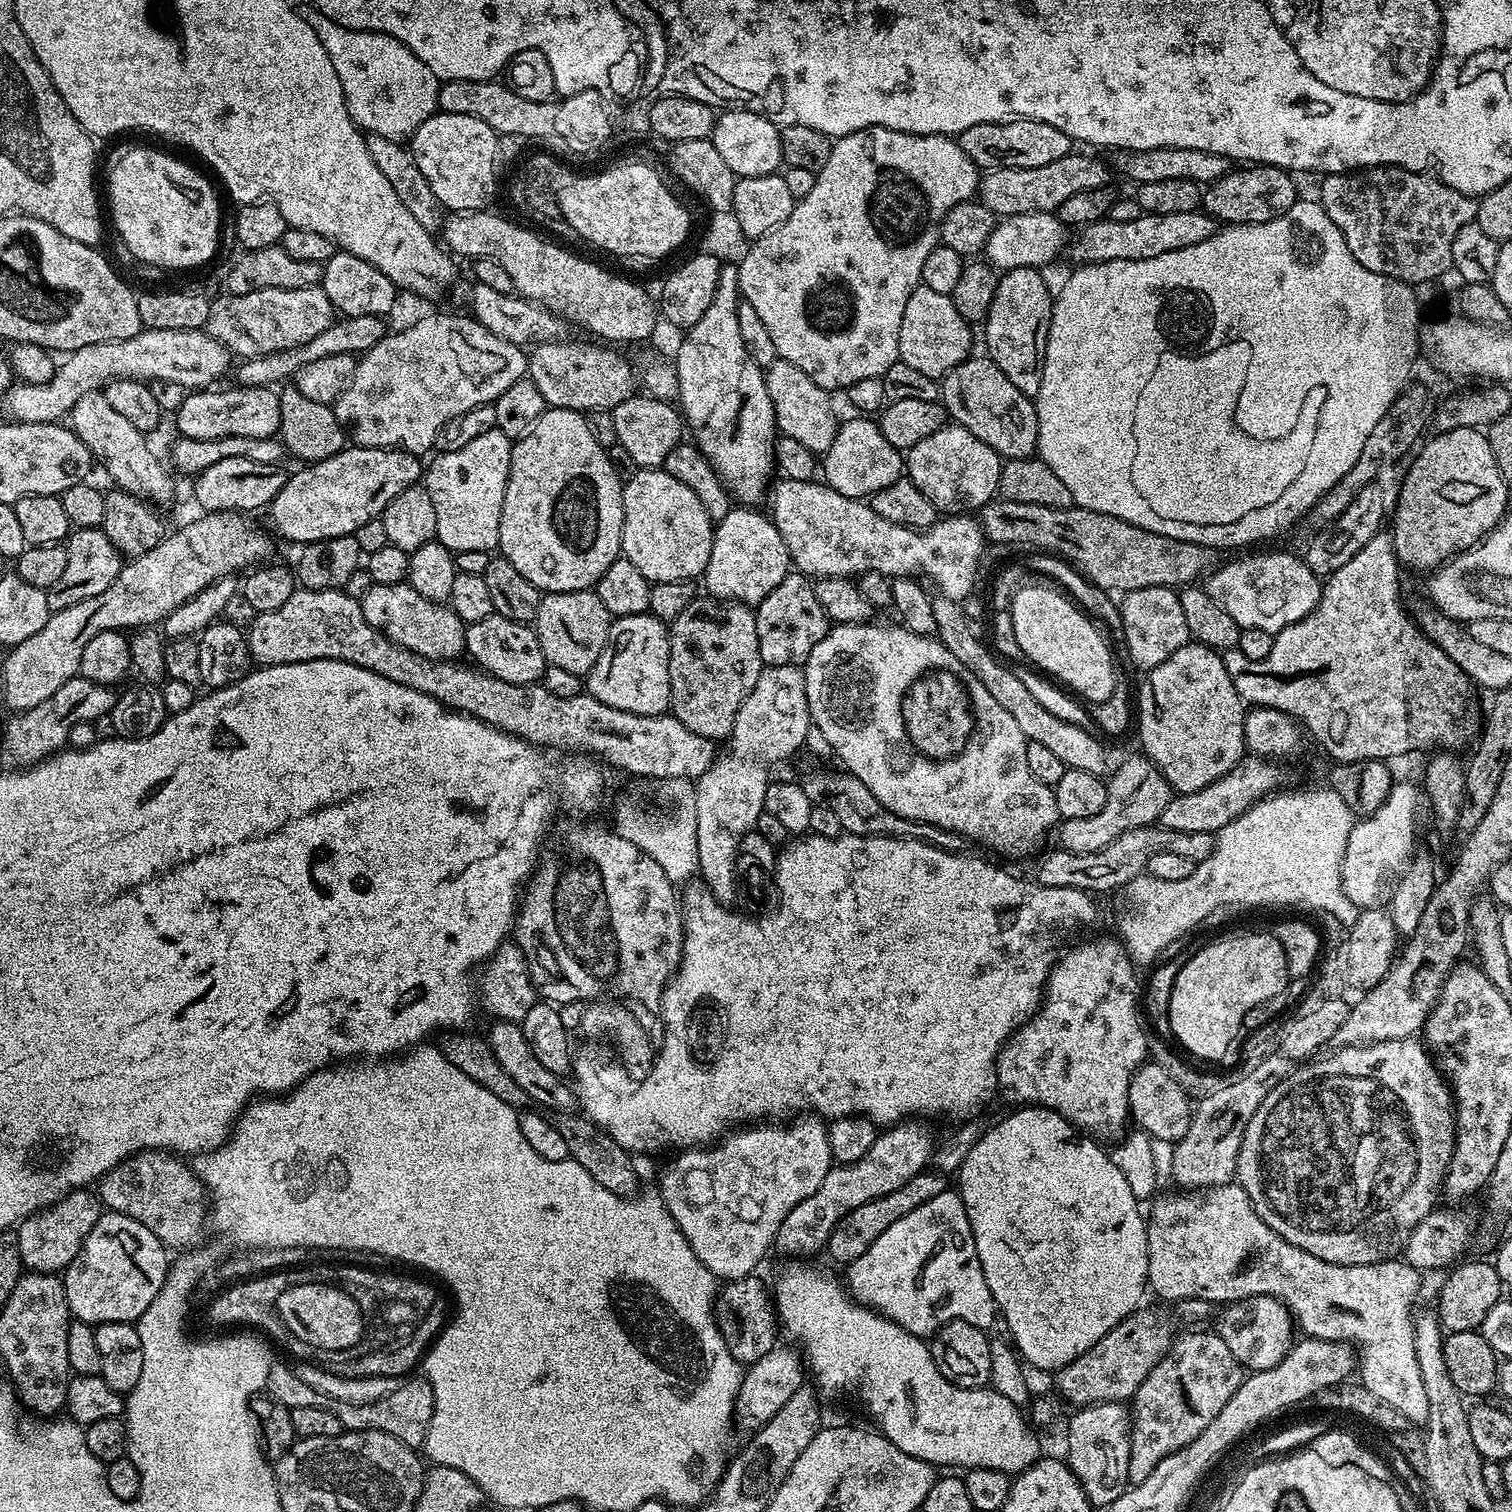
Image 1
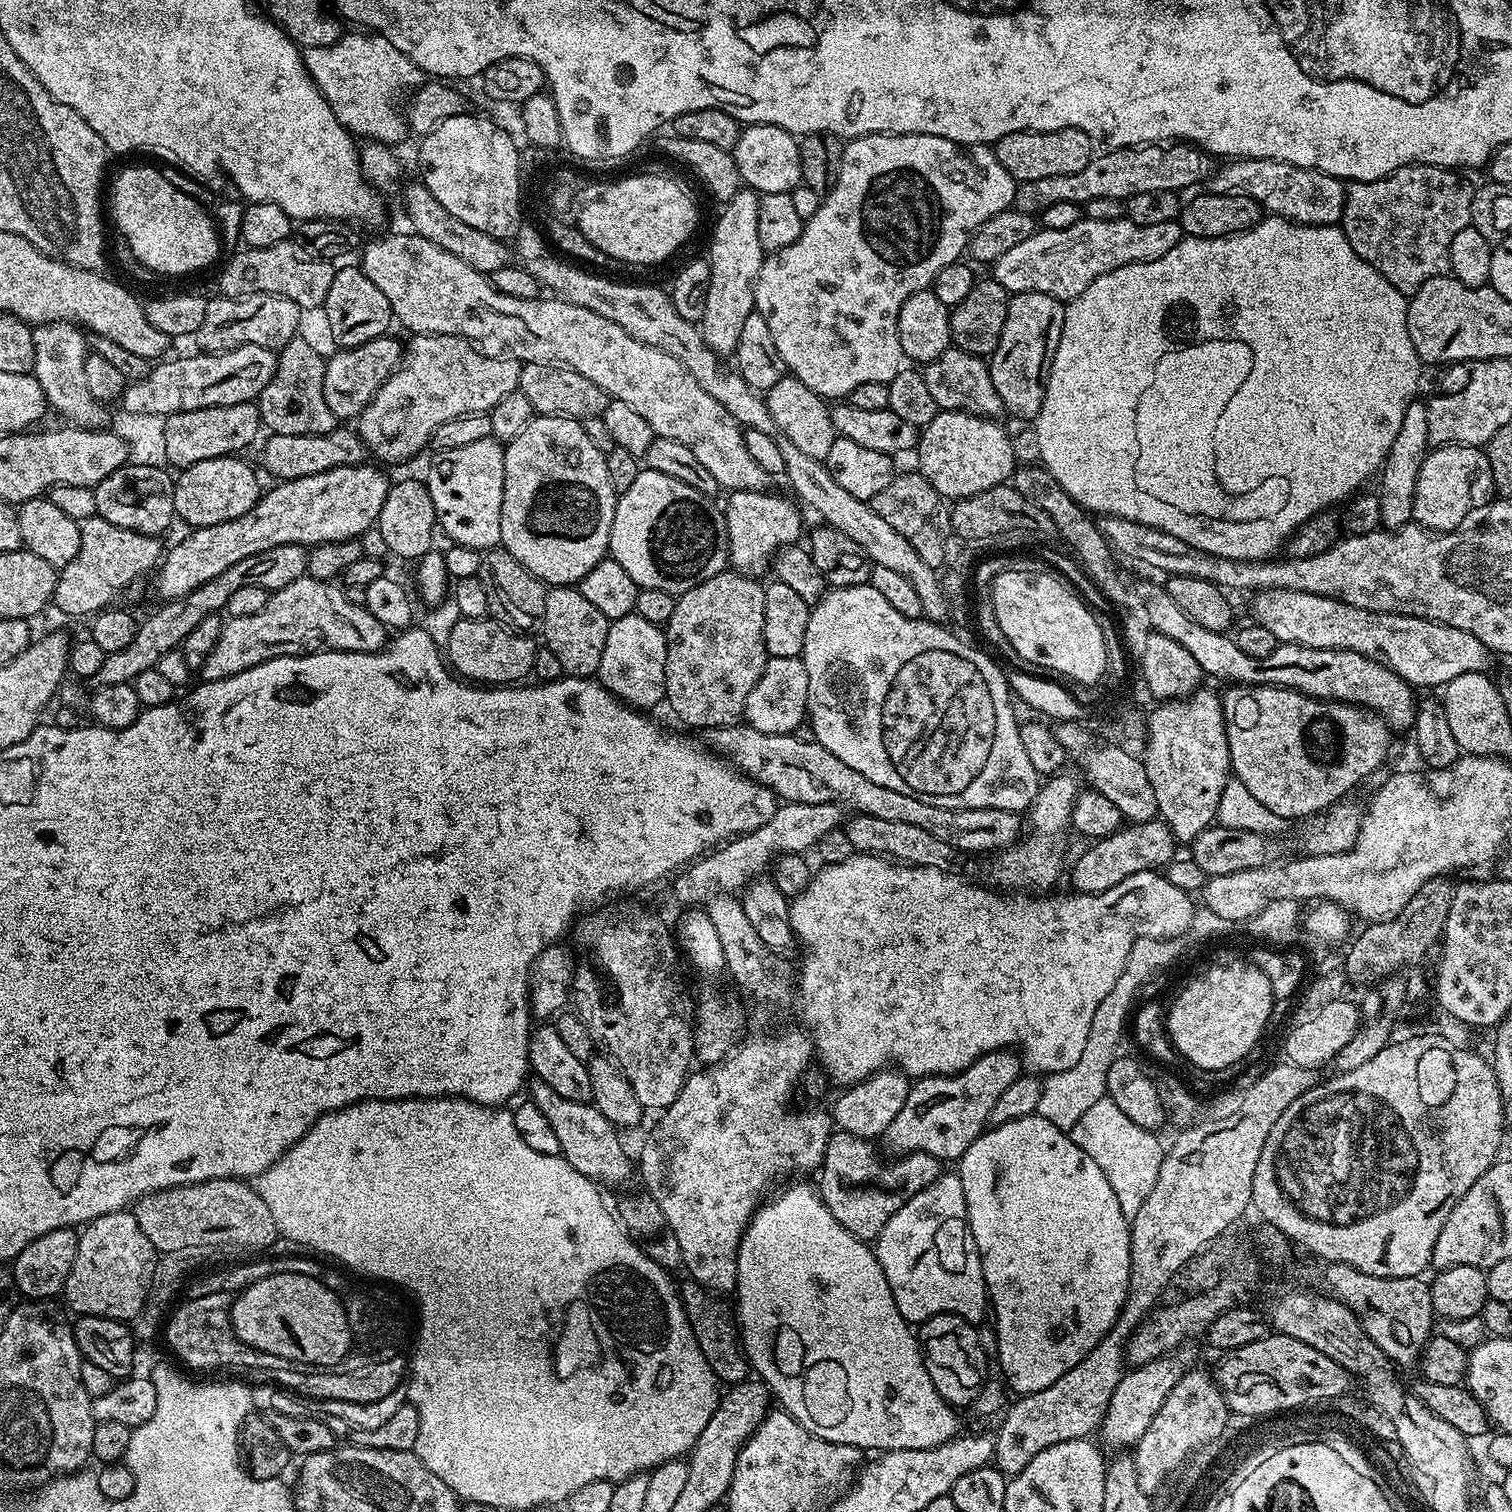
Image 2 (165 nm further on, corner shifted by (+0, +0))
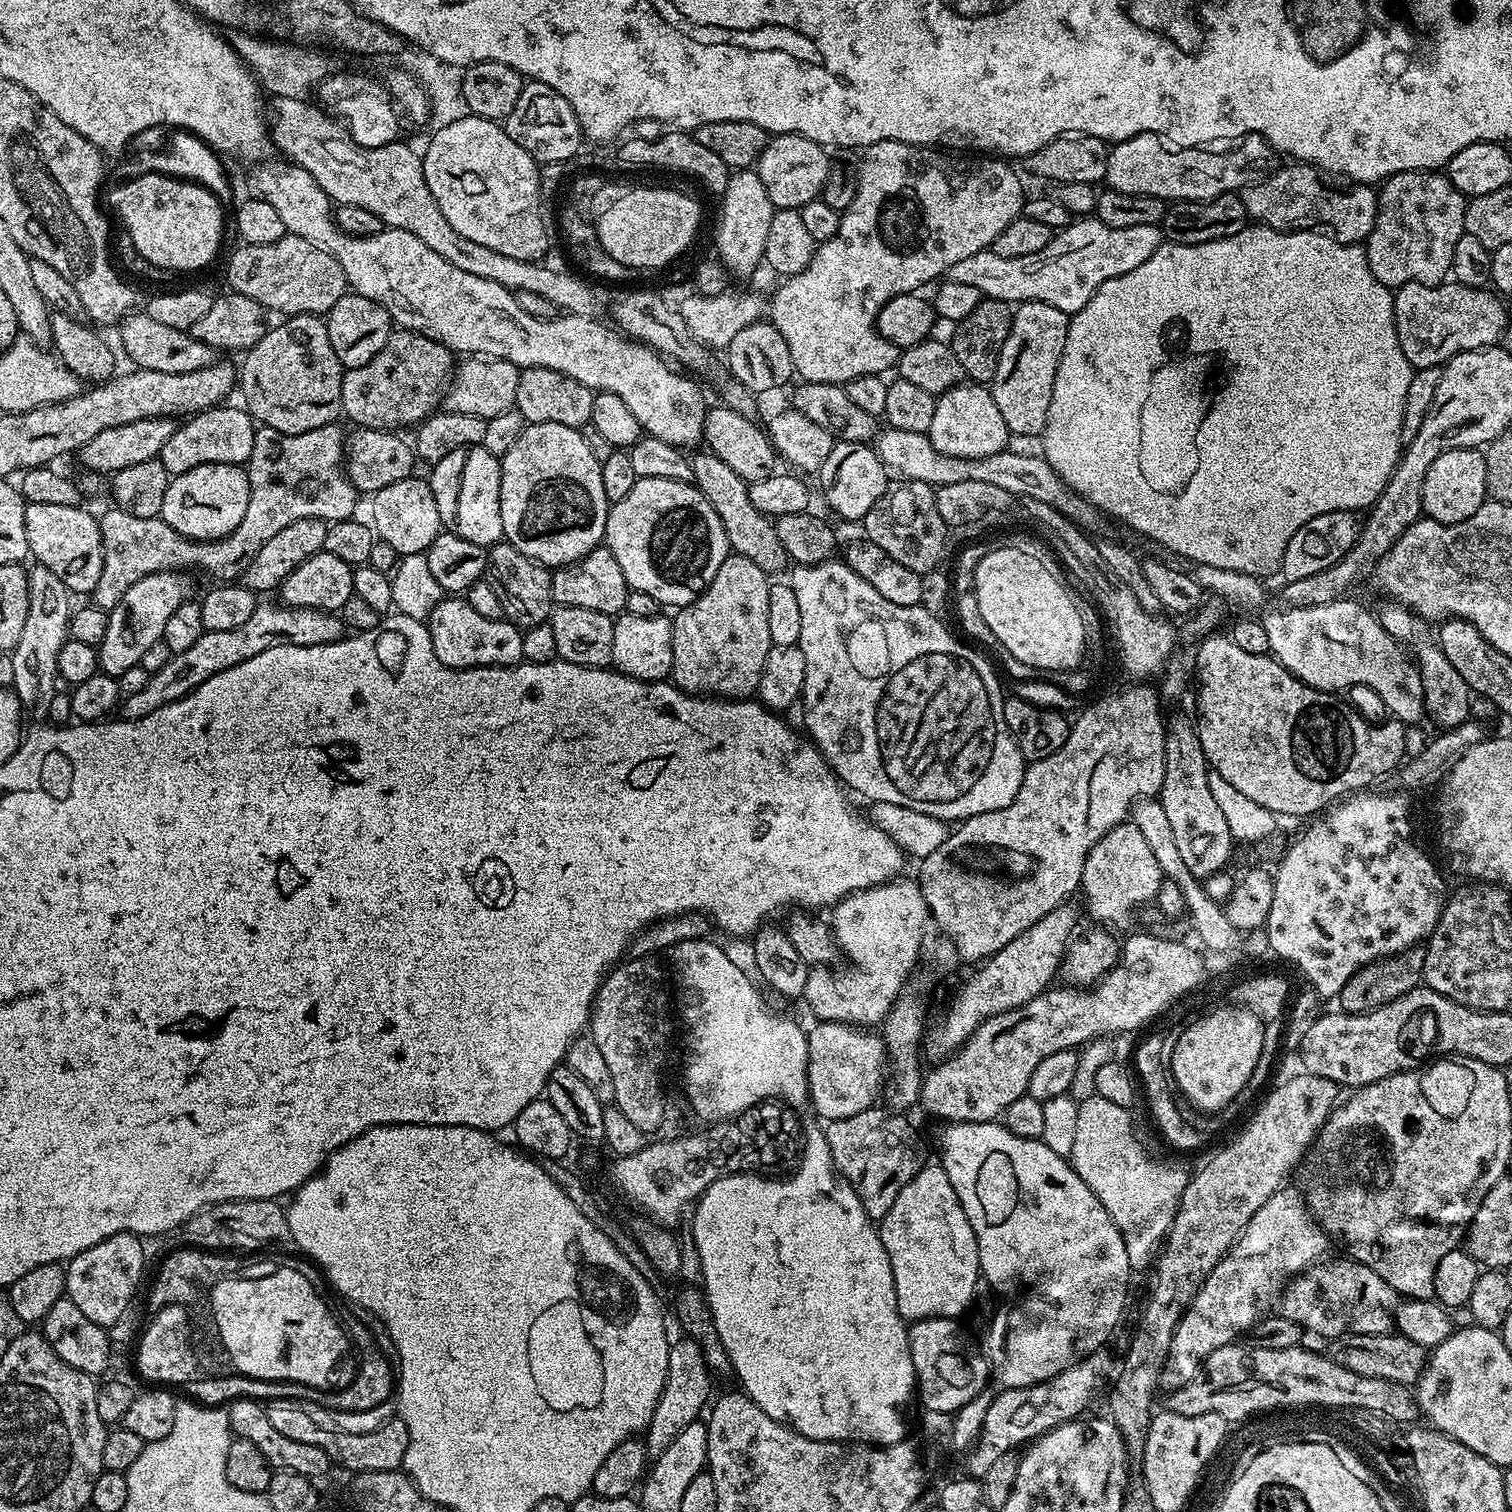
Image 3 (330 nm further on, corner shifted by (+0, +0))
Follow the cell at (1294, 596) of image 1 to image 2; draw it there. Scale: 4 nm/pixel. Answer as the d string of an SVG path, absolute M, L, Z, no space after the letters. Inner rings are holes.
M1268 588L1264 592L1255 593L1251 600L1252 612L1256 615L1253 616L1255 623L1266 626L1266 630L1270 630L1270 634L1274 634L1274 638L1280 644L1301 644L1307 648L1346 648L1386 665L1390 670L1397 672L1407 684L1417 689L1436 687L1439 689L1460 674L1484 672L1488 668L1486 666L1490 650L1478 638L1474 638L1474 634L1458 630L1454 626L1440 624L1436 620L1407 616L1401 612L1367 612L1341 600L1302 590Z

